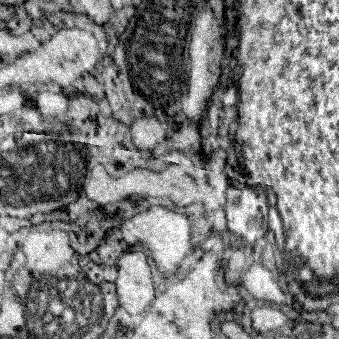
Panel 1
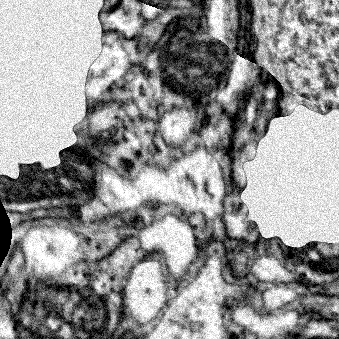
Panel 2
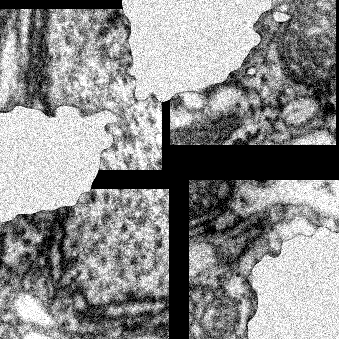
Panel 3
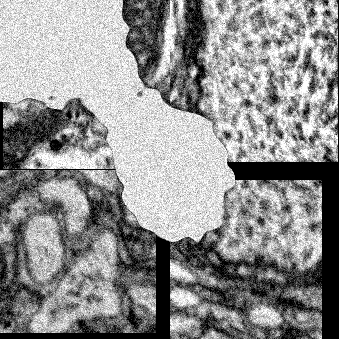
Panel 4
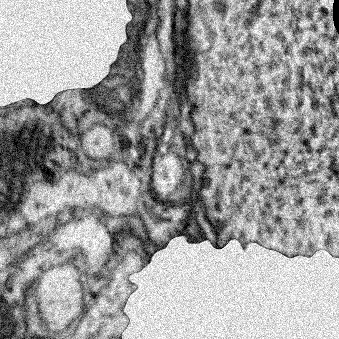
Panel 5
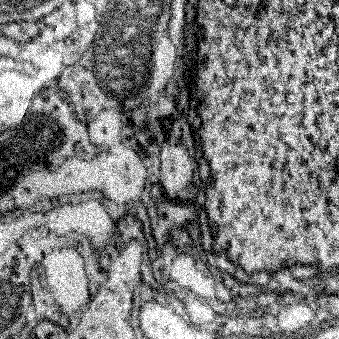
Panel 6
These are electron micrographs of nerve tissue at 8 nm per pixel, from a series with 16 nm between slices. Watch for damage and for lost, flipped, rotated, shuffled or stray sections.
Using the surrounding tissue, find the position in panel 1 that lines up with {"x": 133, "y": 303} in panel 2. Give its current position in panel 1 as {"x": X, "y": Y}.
{"x": 125, "y": 293}

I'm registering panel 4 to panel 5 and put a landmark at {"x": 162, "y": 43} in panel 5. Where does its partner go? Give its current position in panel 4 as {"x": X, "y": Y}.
{"x": 178, "y": 7}

